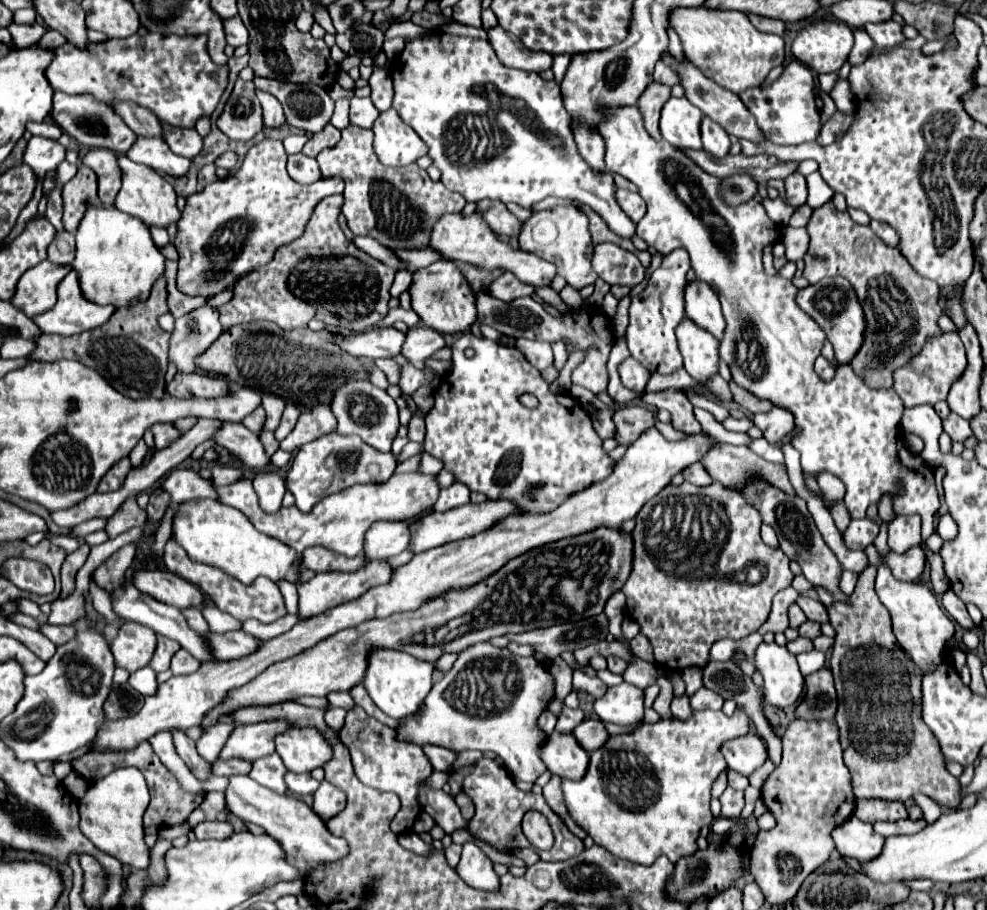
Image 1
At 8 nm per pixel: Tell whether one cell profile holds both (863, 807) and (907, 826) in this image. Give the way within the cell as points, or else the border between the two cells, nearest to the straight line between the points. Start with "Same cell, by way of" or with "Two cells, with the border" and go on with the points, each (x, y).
Two cells, with the border (872, 825), (874, 822), (879, 821), (897, 822), (898, 820), (905, 820), (906, 818), (909, 818)

